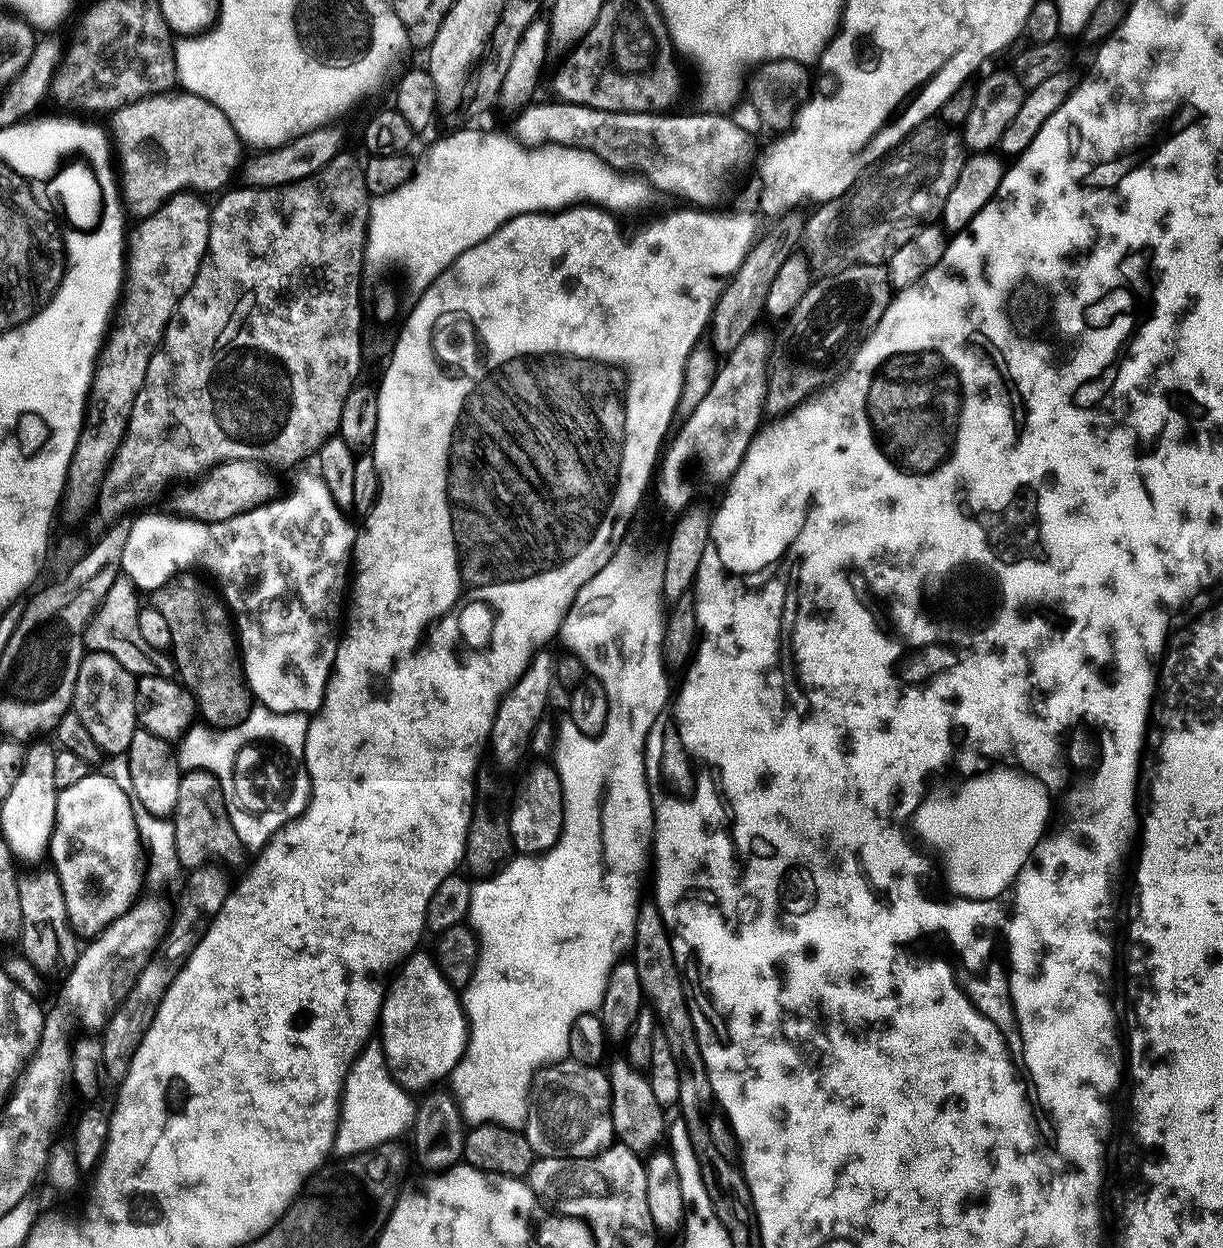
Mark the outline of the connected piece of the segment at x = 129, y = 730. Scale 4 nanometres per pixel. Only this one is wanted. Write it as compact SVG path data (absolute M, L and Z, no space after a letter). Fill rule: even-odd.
M88 652L84 656L77 665L71 709L81 718L82 724L103 753L123 755L129 748L130 739L138 731L137 677L105 652Z

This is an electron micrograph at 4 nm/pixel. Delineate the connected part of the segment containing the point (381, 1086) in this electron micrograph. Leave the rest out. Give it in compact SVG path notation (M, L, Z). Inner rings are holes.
M373 1038L364 1045L359 1056L352 1064L348 1076L344 1080L344 1091L340 1101L340 1121L336 1123L336 1143L334 1145L335 1155L352 1156L348 1158L356 1158L361 1154L371 1153L373 1148L379 1144L387 1144L400 1138L404 1131L413 1127L416 1118L417 1105L412 1104L409 1089L401 1086L392 1072L388 1069L388 1065L384 1062L384 1049L379 1039Z

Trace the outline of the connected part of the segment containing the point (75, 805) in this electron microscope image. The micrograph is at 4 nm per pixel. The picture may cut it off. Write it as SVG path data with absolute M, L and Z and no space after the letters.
M89 774L82 782L74 782L74 786L59 789L56 794L51 867L62 882L68 923L80 938L99 936L120 915L126 914L142 892L142 837L136 829L133 801L121 784L108 776Z

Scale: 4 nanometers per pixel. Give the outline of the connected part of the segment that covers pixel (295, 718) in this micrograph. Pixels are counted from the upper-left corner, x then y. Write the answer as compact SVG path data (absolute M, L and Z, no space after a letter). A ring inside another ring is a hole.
M261 704L255 705L255 707L239 726L232 726L226 730L218 731L198 722L189 728L176 750L181 771L204 770L215 775L218 772L218 768L222 768L222 760L224 758L230 758L234 752L242 754L244 742L250 740L250 738L256 738L256 736L276 736L278 740L288 744L286 754L291 759L301 759L305 750L309 717L305 713L272 712Z

